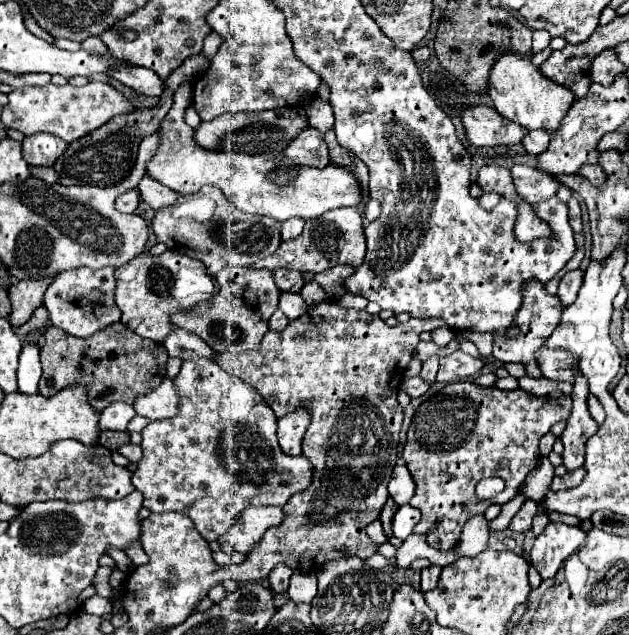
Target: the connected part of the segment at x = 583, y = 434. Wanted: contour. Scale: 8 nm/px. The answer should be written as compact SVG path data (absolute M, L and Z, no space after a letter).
M583 373L575 375L575 387L573 387L573 411L567 419L567 429L561 435L561 441L565 445L563 451L563 467L567 471L575 471L583 467L585 461L585 443L591 435L595 435L595 429L599 427L593 417L587 411L587 379Z

